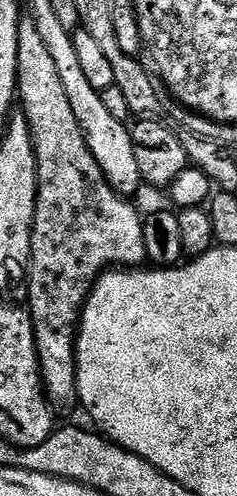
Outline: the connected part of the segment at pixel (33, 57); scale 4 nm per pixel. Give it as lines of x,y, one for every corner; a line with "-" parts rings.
22,17
18,22
18,89
17,98
20,100
21,114
26,116
32,141
34,142
34,153
38,162
38,196
36,197
36,213
32,225
32,249
30,250
30,281
28,284
28,310
30,320
34,326
36,337
36,349
38,350
38,364
42,370
42,386
46,392
46,398
50,400
55,408
75,406
78,397
78,382
76,381
76,357
74,356
74,345
78,338
78,324
82,322
82,308
86,306
86,299
90,291
98,282
99,275
111,269
138,269
147,262
146,250
144,249
144,229
142,228
143,216
133,207
131,200
124,195
117,195
108,185
100,165
96,165
96,157
88,149
84,141
84,133
76,121
76,113
72,113
72,105
68,101
68,93
64,93
64,84
60,81
60,73
56,73
56,64
52,56
48,54
48,48
44,46
44,40
40,38
40,32
36,29
33,18

